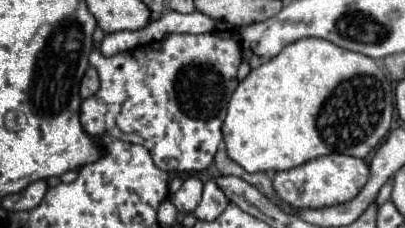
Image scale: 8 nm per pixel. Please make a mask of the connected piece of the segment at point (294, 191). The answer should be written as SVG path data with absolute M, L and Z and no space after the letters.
M332 153L308 161L300 167L278 171L272 183L278 199L290 203L294 209L324 209L354 199L366 185L366 179L368 179L368 165L364 159Z

